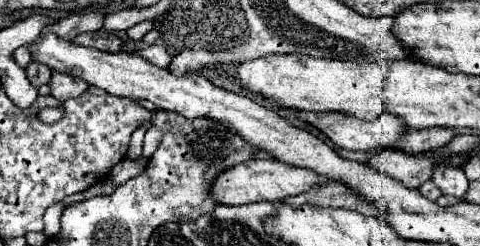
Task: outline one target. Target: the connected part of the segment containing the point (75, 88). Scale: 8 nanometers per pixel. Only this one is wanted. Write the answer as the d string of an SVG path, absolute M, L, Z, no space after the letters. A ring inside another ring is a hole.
M52 72L50 88L52 88L52 94L58 100L80 96L84 90L88 90L88 86L90 84L84 82L84 80L80 80L80 78L72 78L72 76L66 76L66 74L60 74L60 72Z

